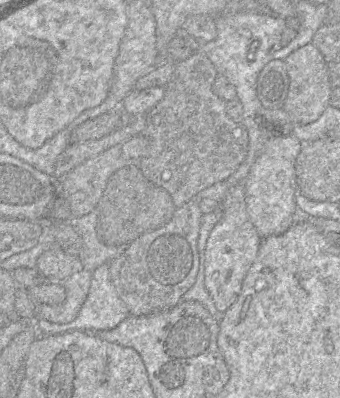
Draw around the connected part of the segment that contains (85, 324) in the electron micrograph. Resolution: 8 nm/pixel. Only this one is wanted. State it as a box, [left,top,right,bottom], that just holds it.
[36,263,130,337]

